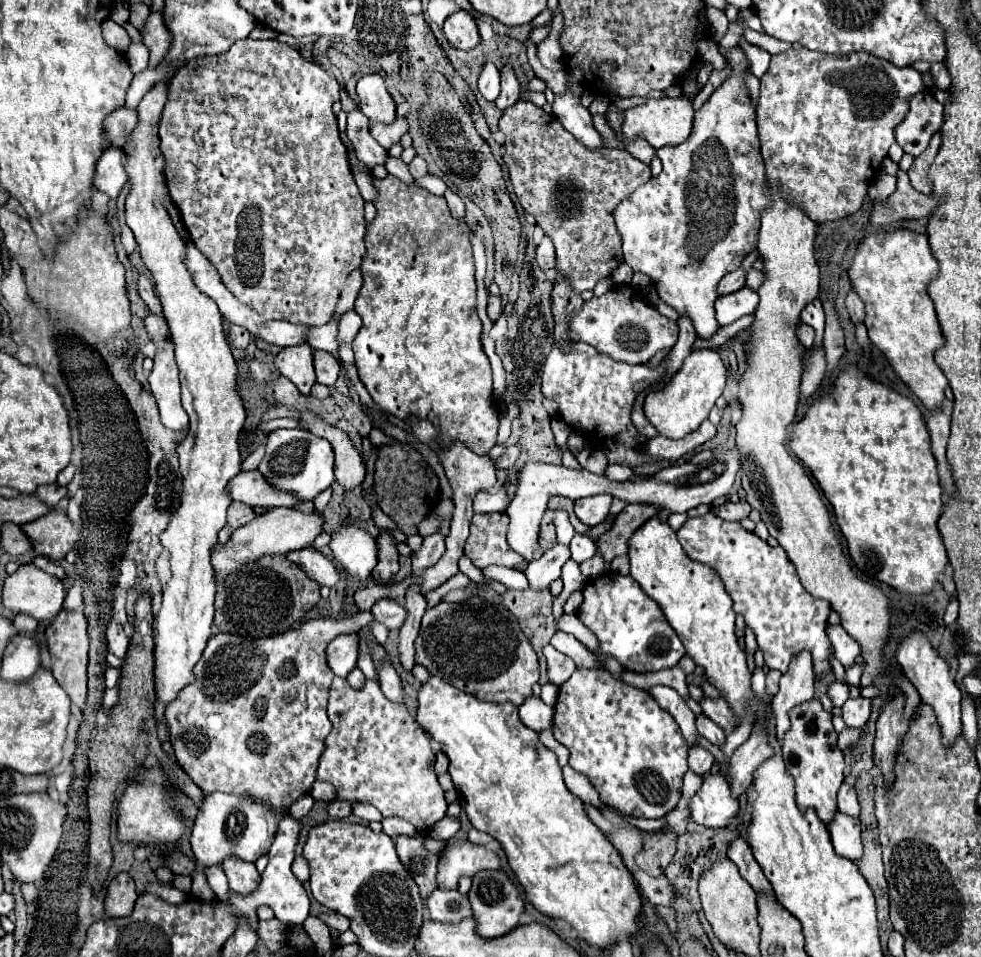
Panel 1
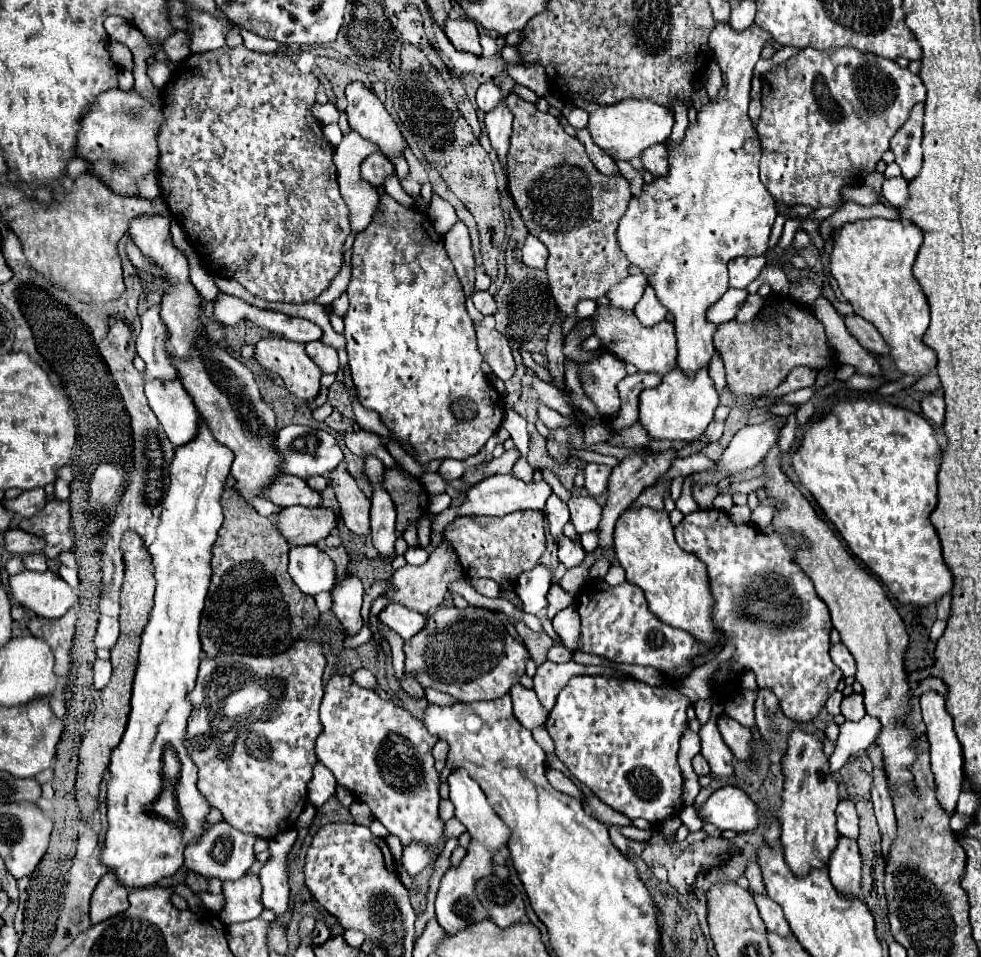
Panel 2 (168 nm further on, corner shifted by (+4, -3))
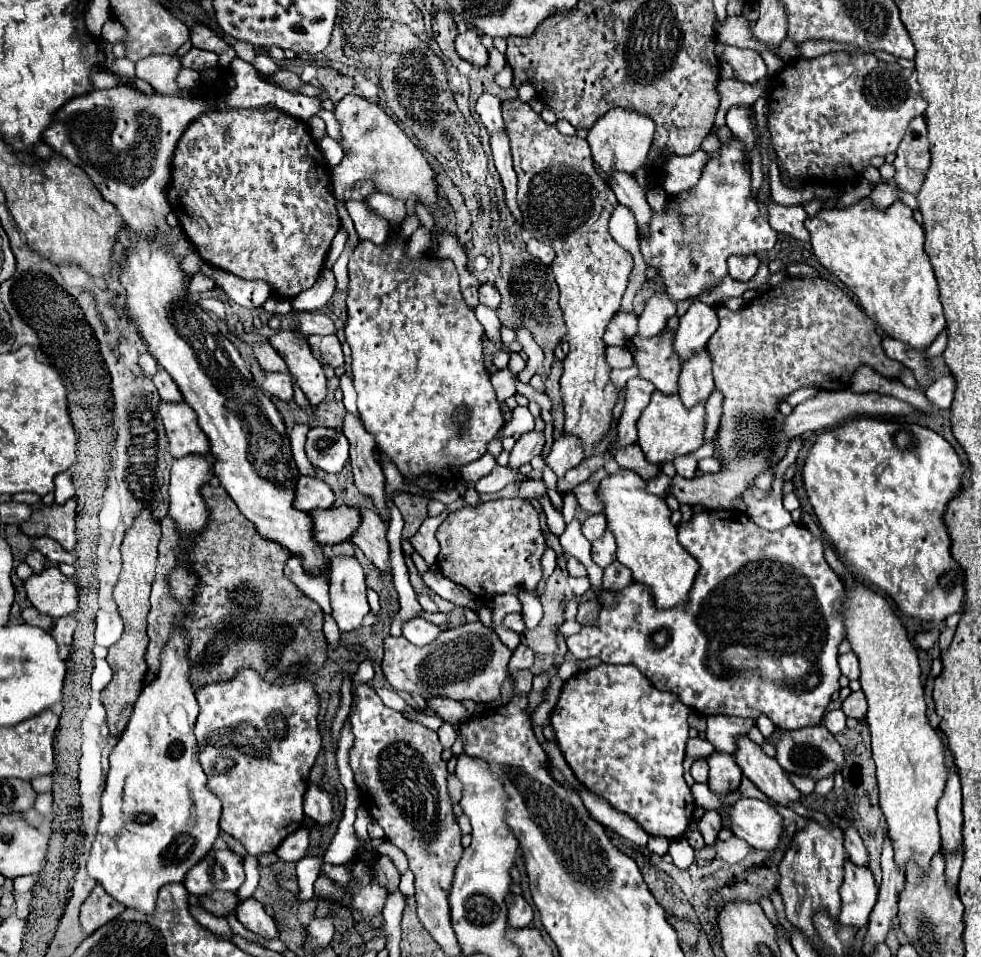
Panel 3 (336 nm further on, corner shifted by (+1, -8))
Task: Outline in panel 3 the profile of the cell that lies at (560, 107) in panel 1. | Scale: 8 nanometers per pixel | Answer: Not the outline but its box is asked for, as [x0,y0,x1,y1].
[609,173,653,239]

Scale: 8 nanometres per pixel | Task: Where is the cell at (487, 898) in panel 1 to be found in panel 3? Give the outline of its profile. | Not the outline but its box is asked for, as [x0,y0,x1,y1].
[507,895,533,929]

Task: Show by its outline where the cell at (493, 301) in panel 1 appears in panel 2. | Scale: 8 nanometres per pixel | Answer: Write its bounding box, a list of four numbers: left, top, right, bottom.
[472,292,496,316]

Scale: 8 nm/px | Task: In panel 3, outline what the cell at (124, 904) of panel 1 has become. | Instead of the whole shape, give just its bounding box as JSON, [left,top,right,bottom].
[79,885,125,935]

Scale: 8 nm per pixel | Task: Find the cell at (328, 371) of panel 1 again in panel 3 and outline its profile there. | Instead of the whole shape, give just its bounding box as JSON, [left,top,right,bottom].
[307,335,343,367]

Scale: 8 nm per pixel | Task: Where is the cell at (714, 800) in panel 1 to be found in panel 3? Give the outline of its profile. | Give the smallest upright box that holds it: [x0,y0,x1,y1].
[723,799,783,851]

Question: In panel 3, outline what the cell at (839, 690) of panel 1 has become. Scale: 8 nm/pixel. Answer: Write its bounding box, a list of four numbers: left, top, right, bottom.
[825,709,845,735]

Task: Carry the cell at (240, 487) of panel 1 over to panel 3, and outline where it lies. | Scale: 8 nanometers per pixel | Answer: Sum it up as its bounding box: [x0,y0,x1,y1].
[295,475,335,511]

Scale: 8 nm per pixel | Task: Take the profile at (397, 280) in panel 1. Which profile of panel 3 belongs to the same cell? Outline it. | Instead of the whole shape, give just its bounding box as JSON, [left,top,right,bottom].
[345,239,503,481]

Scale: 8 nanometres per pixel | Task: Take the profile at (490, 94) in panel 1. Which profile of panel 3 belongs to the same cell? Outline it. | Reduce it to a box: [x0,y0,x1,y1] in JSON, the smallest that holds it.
[475,93,505,135]

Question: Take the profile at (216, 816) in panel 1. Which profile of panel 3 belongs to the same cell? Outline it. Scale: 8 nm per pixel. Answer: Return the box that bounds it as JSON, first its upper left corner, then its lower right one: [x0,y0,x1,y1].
[185,849,245,895]

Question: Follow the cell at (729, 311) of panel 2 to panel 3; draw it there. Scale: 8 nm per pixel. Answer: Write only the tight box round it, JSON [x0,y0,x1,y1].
[673,301,717,361]

